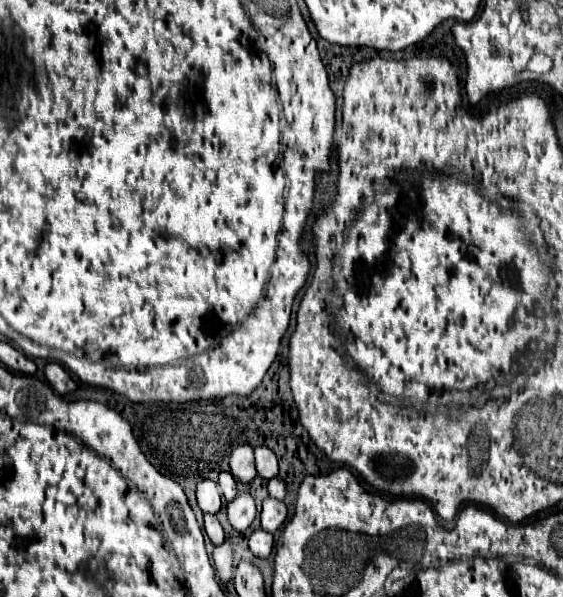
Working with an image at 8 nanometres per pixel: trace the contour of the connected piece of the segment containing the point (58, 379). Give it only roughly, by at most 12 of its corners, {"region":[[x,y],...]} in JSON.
{"region":[[49,363],[45,377],[49,385],[67,395],[77,389],[71,375],[59,365]]}

